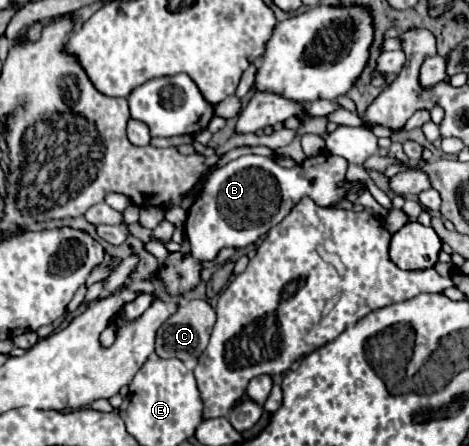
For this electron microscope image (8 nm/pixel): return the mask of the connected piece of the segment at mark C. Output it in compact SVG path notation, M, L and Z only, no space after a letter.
M204 300L180 302L178 312L174 316L170 316L156 334L156 354L160 358L178 358L182 362L198 358L204 352L204 348L208 346L214 322L216 322L216 312L208 302L204 302Z

